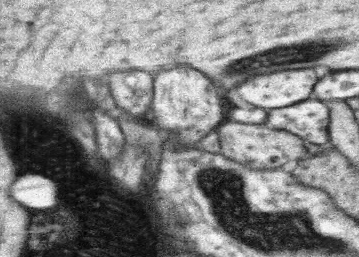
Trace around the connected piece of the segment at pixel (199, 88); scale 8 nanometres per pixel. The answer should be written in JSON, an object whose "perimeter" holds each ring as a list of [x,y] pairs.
{"perimeter":[[[175,67],[165,72],[157,72],[154,77],[154,98],[151,108],[151,117],[154,126],[171,131],[174,139],[181,145],[176,152],[183,152],[185,147],[198,147],[205,136],[215,127],[220,127],[223,121],[223,105],[217,93],[217,87],[211,83],[207,75],[191,67]]]}

